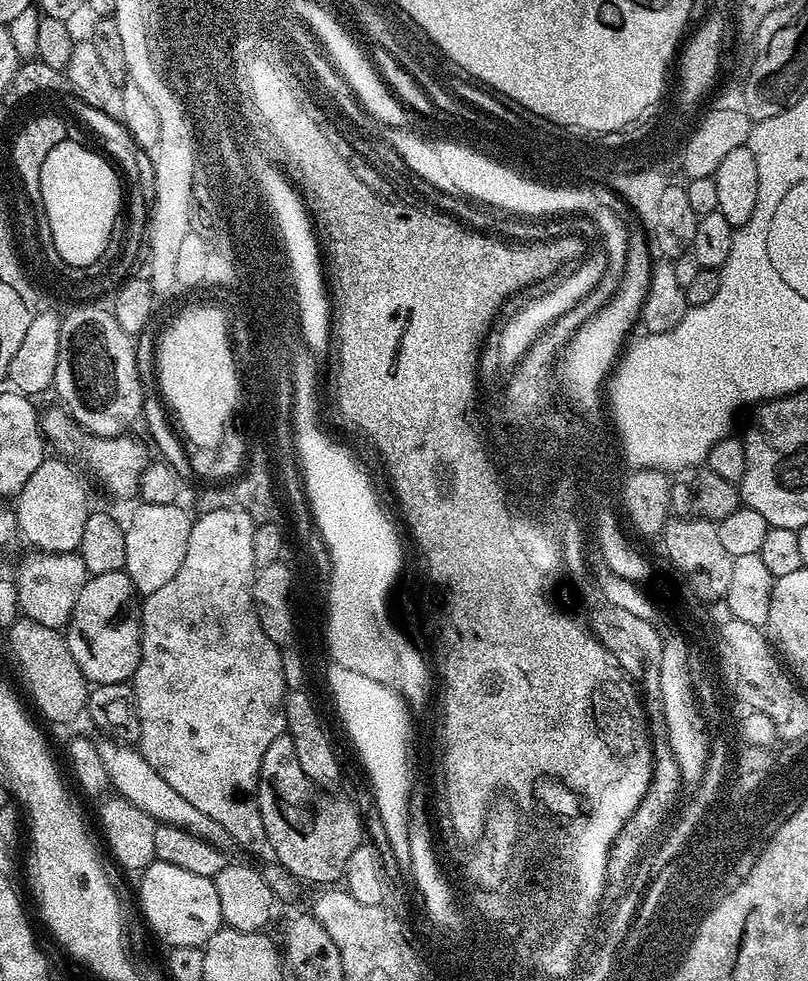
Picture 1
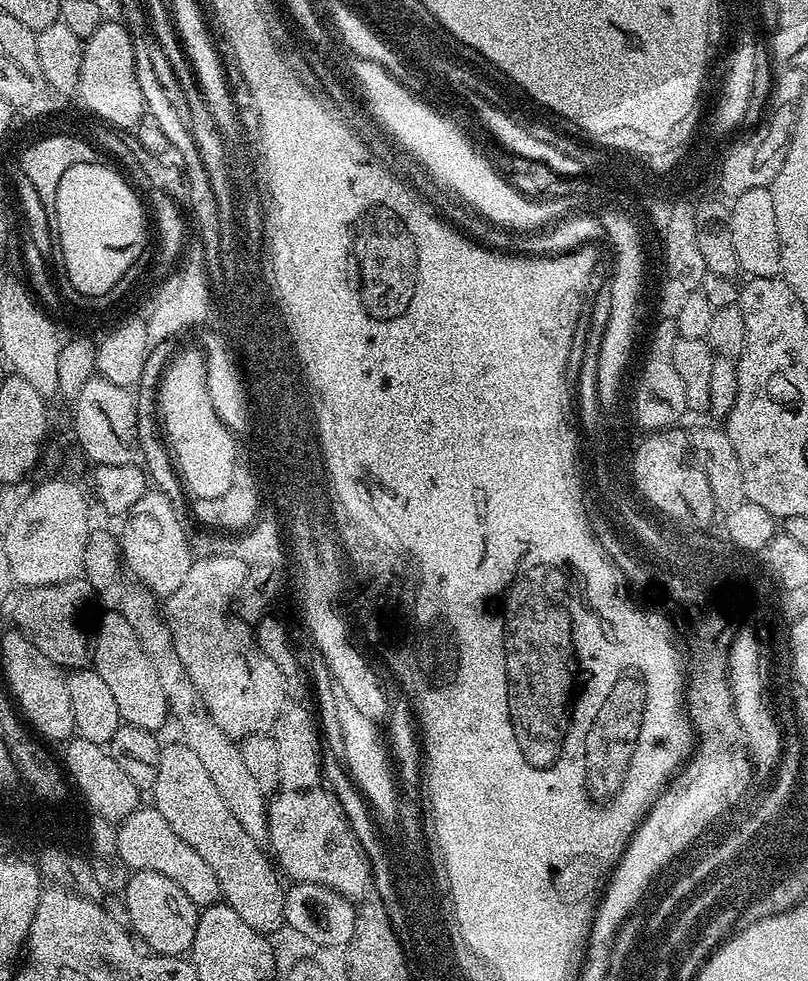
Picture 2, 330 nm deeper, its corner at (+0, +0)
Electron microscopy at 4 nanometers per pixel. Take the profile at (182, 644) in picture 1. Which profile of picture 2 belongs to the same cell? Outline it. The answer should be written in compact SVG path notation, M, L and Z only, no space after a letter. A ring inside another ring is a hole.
M200 556L199 558L193 559L192 565L190 566L190 574L186 574L186 578L182 581L182 586L178 586L178 590L174 590L174 594L170 594L166 598L166 604L168 604L168 612L166 608L166 623L172 635L174 650L182 662L182 666L186 670L190 682L194 682L194 686L200 695L200 703L204 711L208 713L208 717L224 731L225 735L231 737L236 742L243 740L245 736L253 736L259 732L271 733L272 727L276 724L280 709L286 703L286 689L284 687L282 670L278 670L278 666L274 666L274 662L270 662L270 658L266 658L262 654L262 650L256 645L253 629L245 624L234 611L236 595L242 586L242 578L246 578L246 574L247 566L238 558L230 558L229 556Z

